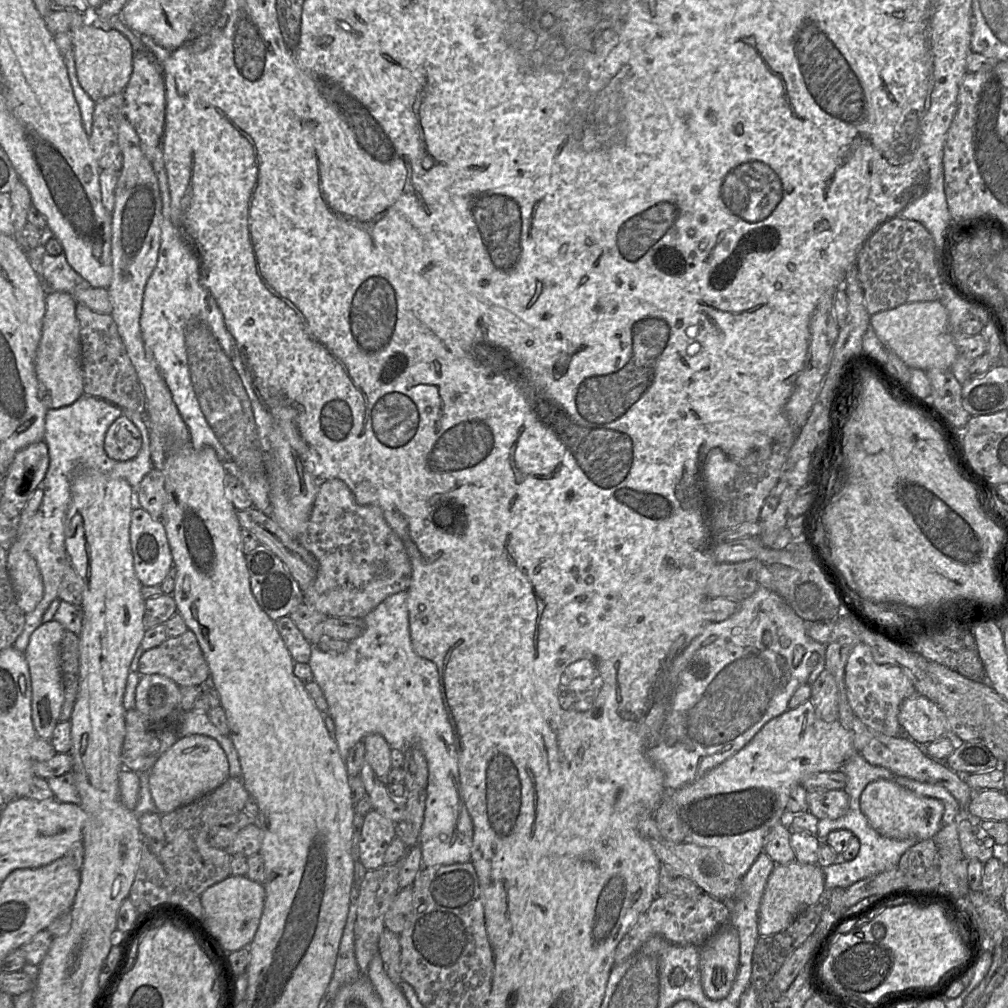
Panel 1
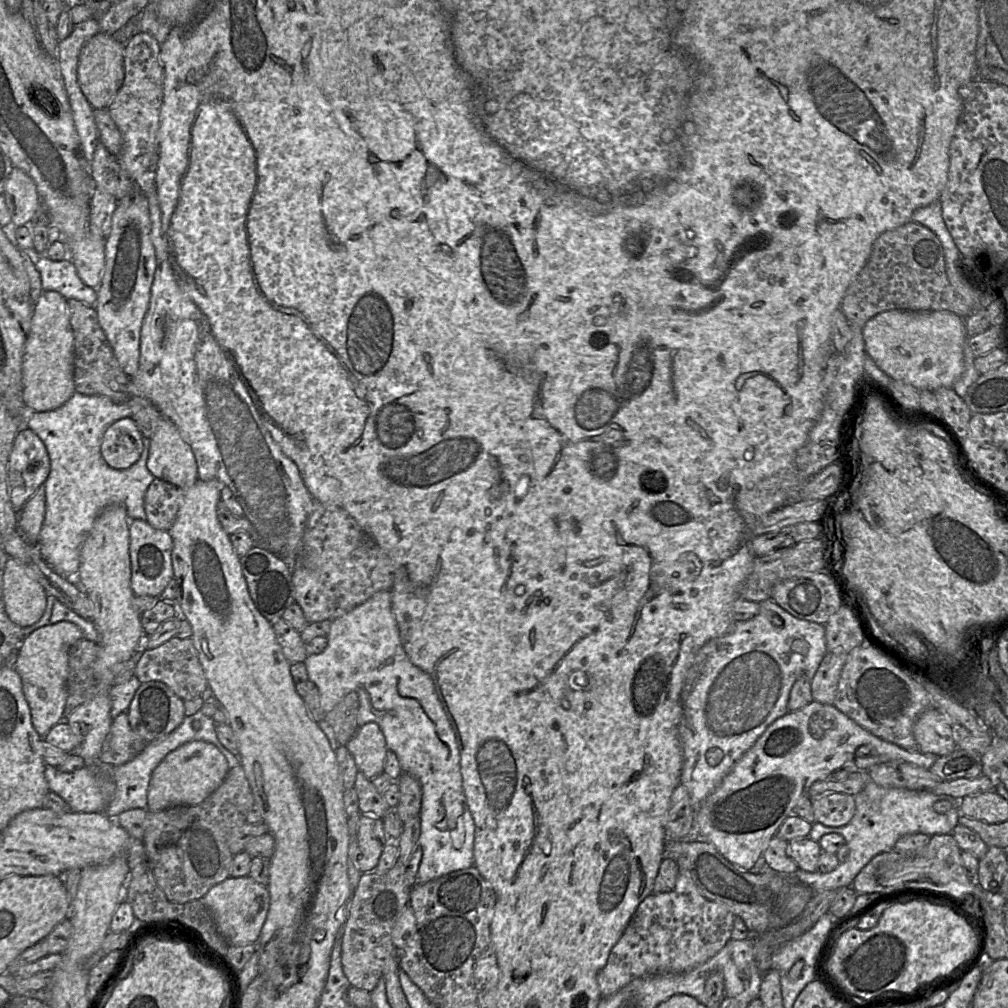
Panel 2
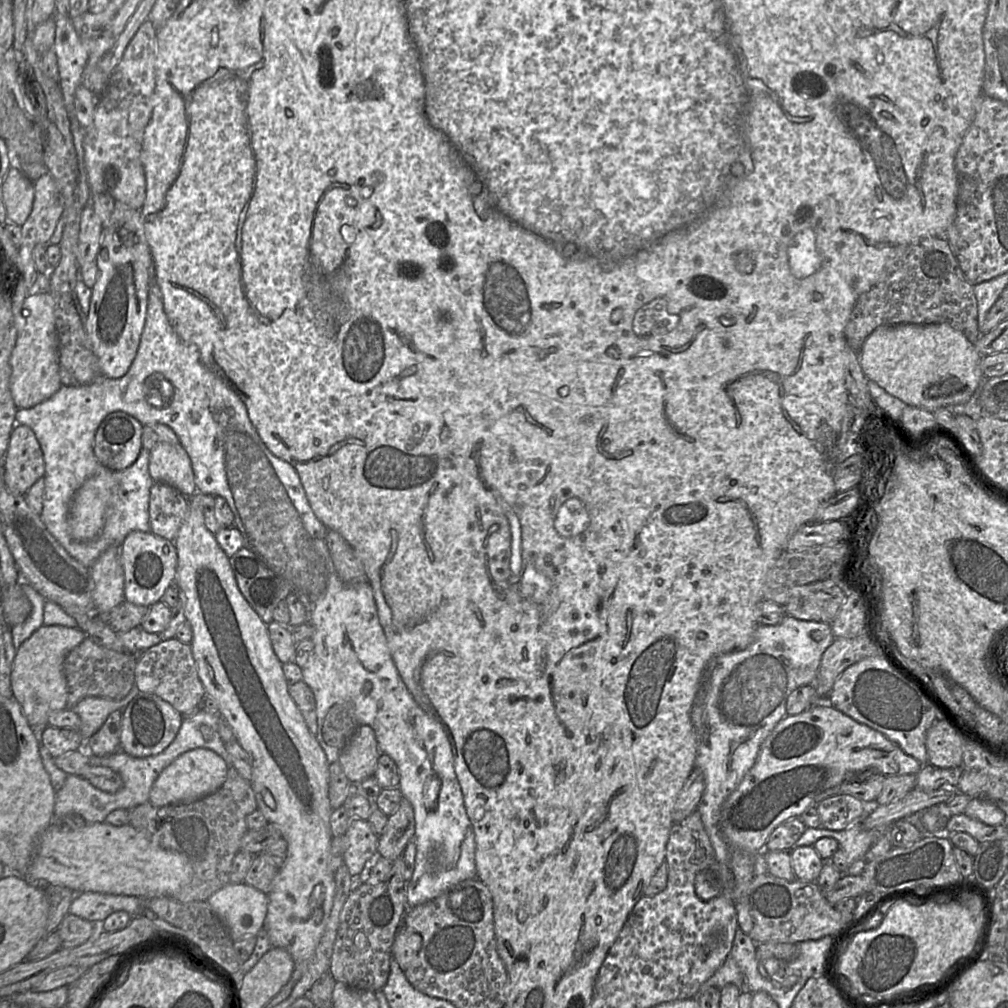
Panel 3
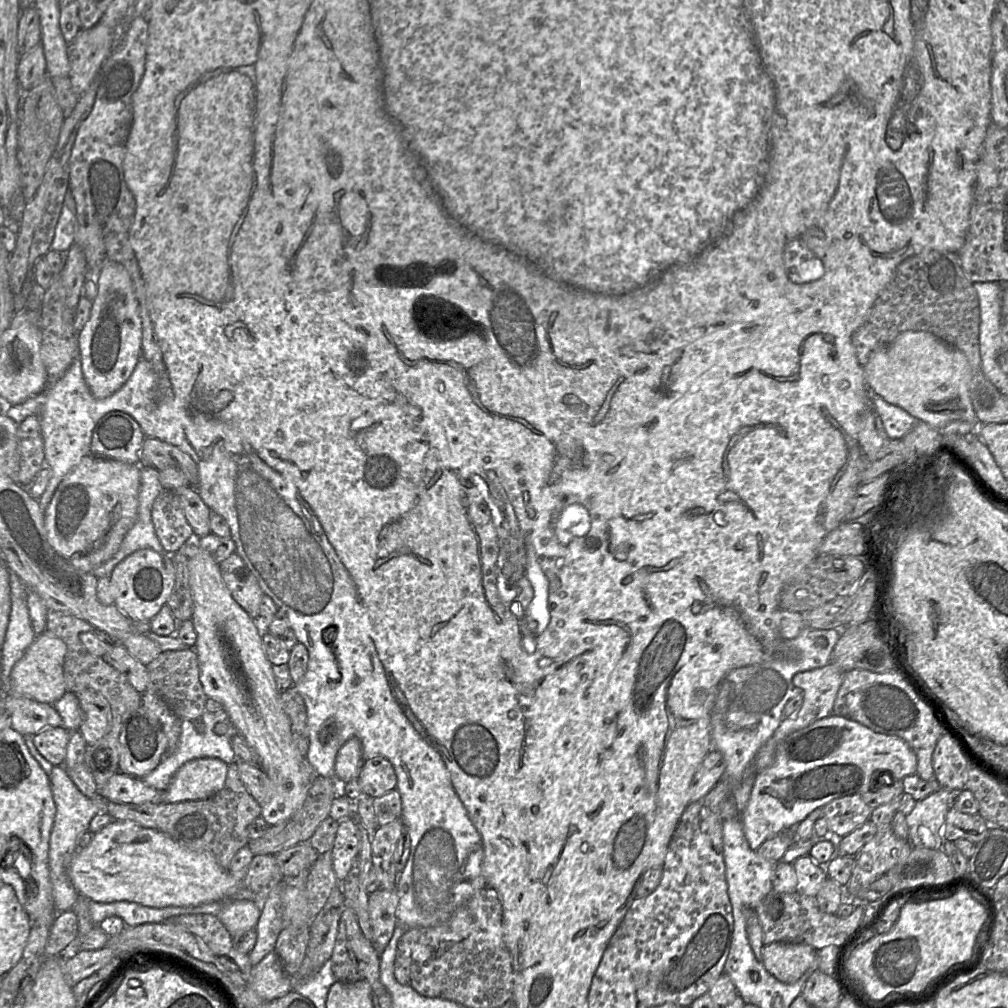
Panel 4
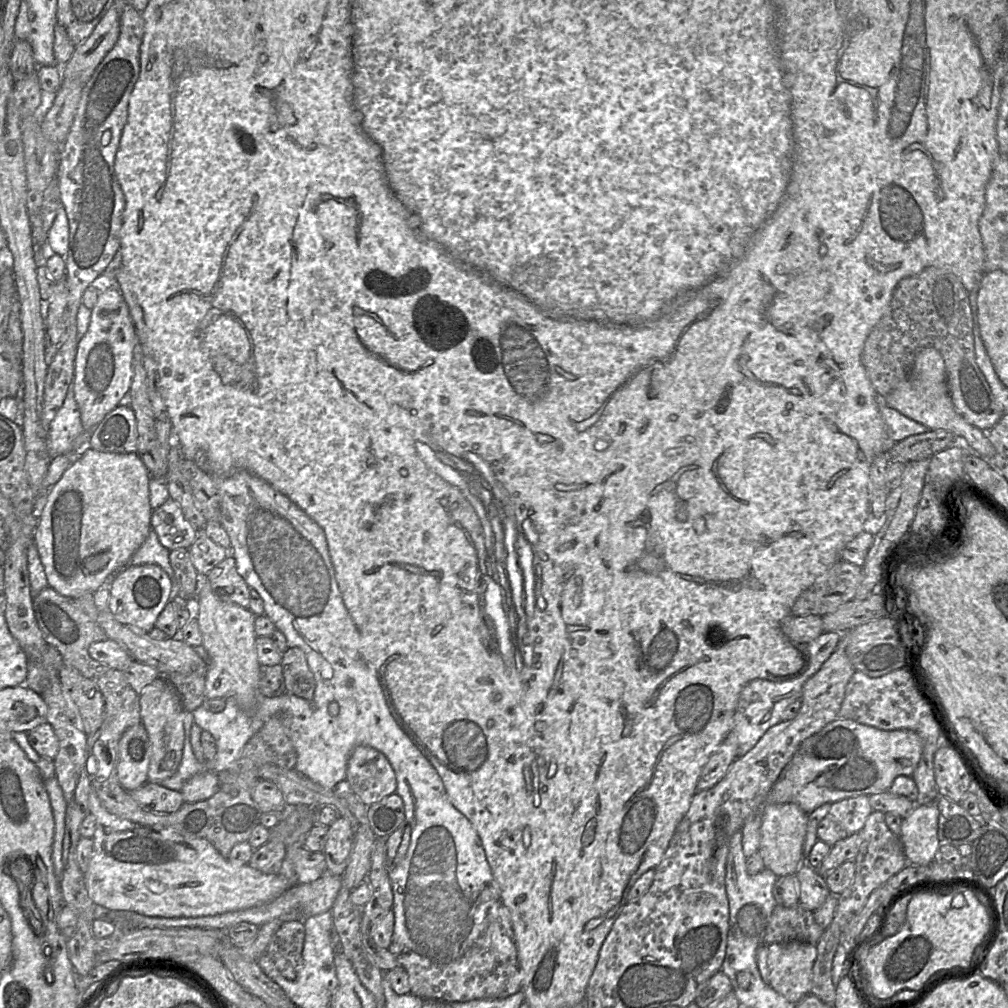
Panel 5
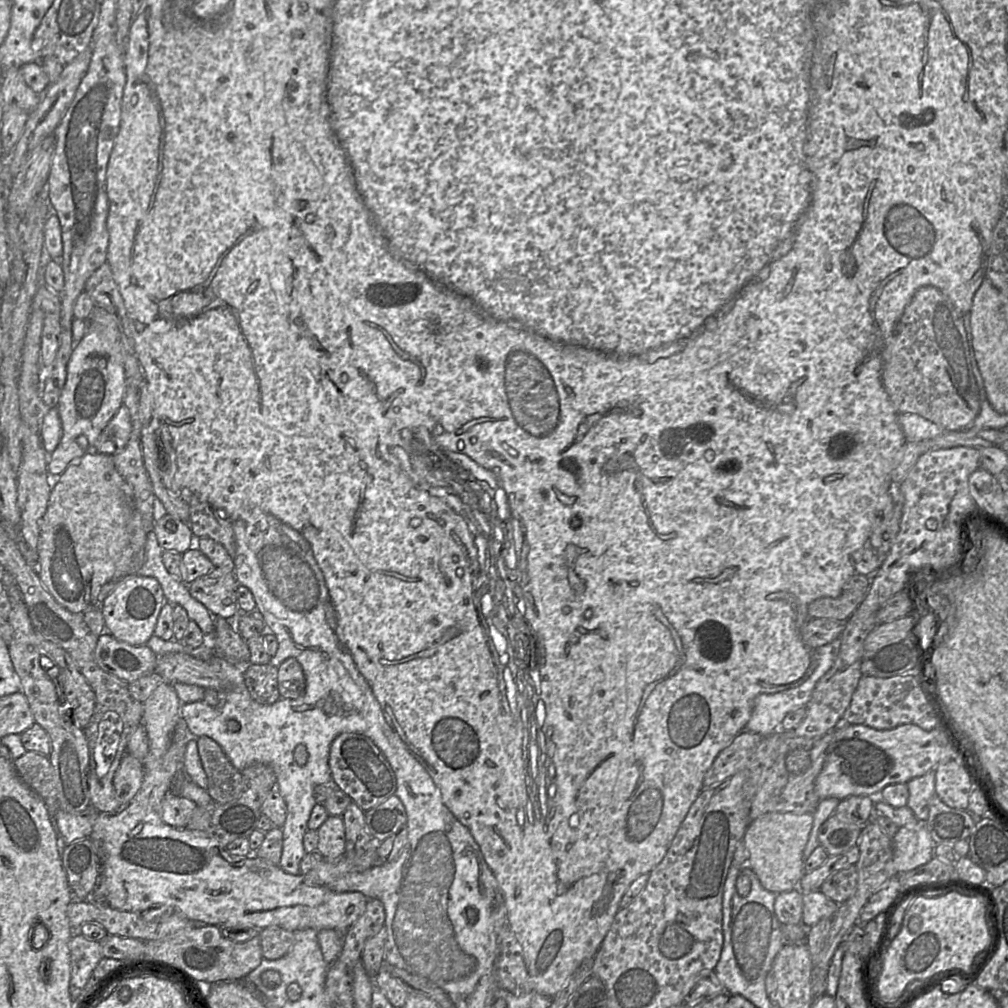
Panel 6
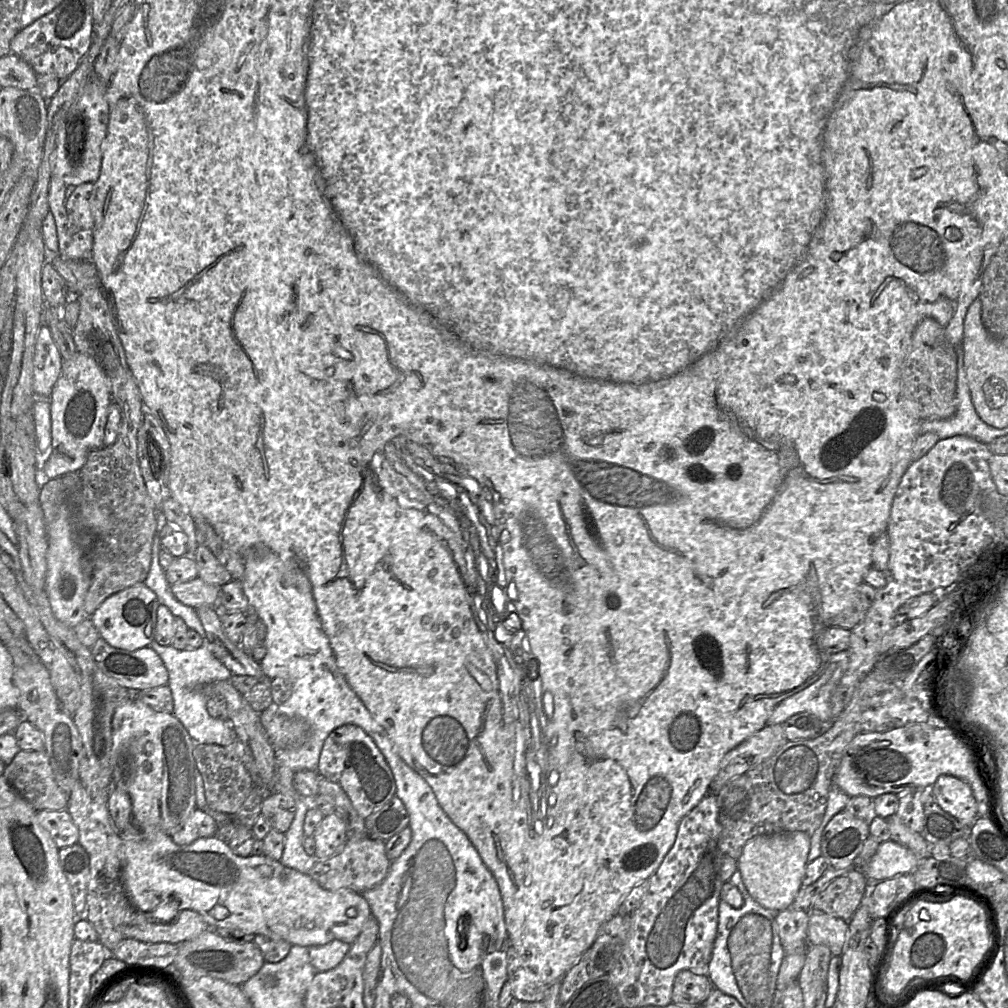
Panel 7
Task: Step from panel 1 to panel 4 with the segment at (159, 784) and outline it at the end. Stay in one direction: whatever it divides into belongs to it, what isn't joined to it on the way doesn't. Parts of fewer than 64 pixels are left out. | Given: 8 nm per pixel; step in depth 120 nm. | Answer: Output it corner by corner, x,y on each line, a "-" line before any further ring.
198,758
185,763
163,794
164,803
204,800
225,784
228,764
217,758

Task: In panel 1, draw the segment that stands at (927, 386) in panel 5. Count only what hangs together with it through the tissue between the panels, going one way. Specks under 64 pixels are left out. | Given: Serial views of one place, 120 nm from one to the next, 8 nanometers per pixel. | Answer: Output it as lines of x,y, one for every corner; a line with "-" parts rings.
940,301
911,302
870,316
870,326
888,351
894,352
909,368
923,371
951,369
957,358
957,347
949,332
949,315

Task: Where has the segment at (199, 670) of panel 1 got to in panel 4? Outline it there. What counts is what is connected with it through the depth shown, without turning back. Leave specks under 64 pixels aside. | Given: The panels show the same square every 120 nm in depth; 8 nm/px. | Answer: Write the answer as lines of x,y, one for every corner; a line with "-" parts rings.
193,648
162,651
152,662
146,665
148,684
146,691
162,699
180,719
195,720
201,718
205,710
205,695
199,678
199,665

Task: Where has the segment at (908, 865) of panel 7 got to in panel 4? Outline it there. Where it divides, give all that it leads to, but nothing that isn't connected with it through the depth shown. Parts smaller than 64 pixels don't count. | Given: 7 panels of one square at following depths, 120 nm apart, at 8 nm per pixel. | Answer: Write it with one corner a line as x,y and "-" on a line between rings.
940,788
919,801
907,798
904,807
909,830
908,839
912,847
942,849
942,845
947,841
942,838
942,828
956,793
958,792

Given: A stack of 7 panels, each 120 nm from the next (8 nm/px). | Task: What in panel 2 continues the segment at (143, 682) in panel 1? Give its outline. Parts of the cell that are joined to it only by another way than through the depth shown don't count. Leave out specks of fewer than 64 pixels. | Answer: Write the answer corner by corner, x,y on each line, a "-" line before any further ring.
149,681
136,690
127,715
132,730
151,743
182,723
184,701
164,683

